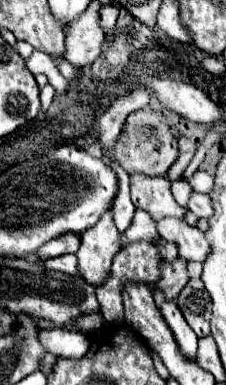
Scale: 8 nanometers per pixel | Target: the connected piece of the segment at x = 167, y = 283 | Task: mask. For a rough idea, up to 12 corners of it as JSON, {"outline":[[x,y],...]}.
{"outline":[[187,261],[161,263],[155,287],[175,299],[189,281]]}

